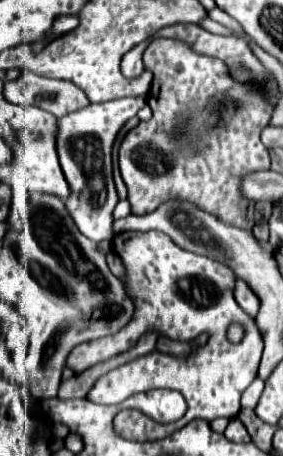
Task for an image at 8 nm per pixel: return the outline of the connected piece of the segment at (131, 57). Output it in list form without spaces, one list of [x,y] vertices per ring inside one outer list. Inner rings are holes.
[[[148,37],[144,39],[142,43],[138,43],[134,49],[130,49],[124,57],[122,57],[122,73],[124,77],[138,77],[144,69],[144,63],[142,63],[142,55],[146,51],[146,47],[152,43],[154,37]]]

